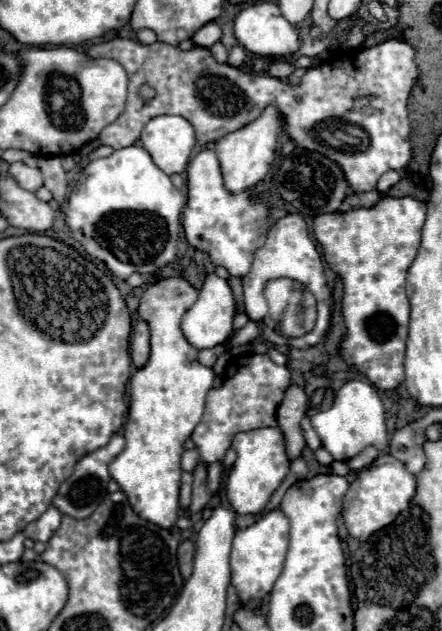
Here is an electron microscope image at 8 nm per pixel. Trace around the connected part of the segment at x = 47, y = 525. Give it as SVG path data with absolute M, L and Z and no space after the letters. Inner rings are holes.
M50 505L48 511L46 511L40 519L32 521L32 523L24 529L24 535L30 537L30 539L34 539L34 541L46 543L46 541L54 535L54 531L58 529L60 519L62 519L62 513L60 513L54 505Z

